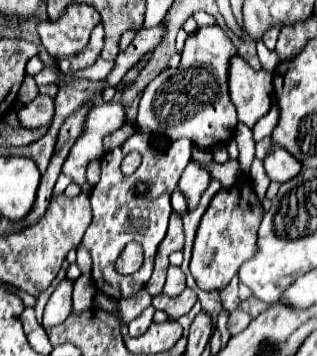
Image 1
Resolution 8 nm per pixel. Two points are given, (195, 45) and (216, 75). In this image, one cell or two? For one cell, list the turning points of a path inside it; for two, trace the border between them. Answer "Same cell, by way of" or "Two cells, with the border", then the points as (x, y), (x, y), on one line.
Same cell, by way of (200, 49), (212, 70)

